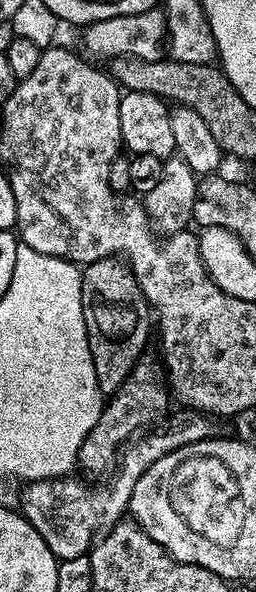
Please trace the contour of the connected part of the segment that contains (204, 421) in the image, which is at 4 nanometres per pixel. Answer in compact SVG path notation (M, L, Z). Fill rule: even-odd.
M194 409L179 410L183 411L177 412L176 415L168 414L168 419L164 418L150 432L152 435L148 439L136 438L122 448L121 458L110 476L112 479L104 487L90 487L89 484L75 479L76 477L64 477L42 479L36 483L28 483L22 488L17 499L21 513L35 526L37 533L45 537L45 545L49 545L56 559L62 561L88 554L97 536L114 527L128 514L133 489L141 473L145 473L145 469L153 465L153 461L161 461L165 453L185 445L193 445L202 439L212 438L216 434L215 427L211 424L214 422L204 412Z

